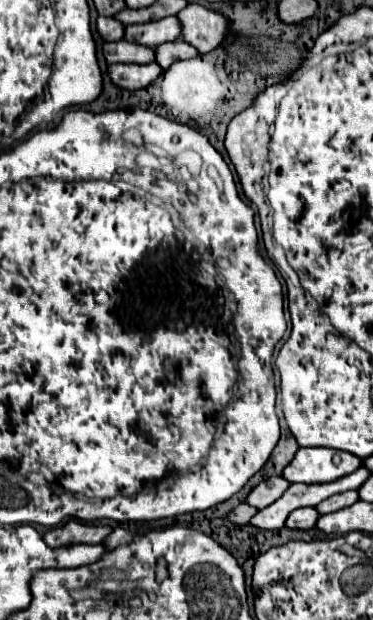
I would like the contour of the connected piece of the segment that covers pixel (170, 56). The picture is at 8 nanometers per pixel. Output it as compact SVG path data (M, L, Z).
M177 39L173 43L165 43L165 45L157 47L155 51L157 51L155 61L161 63L163 69L167 69L171 63L175 63L179 59L191 59L191 57L199 55L199 51L193 45L189 45L187 41L183 41L183 39Z

